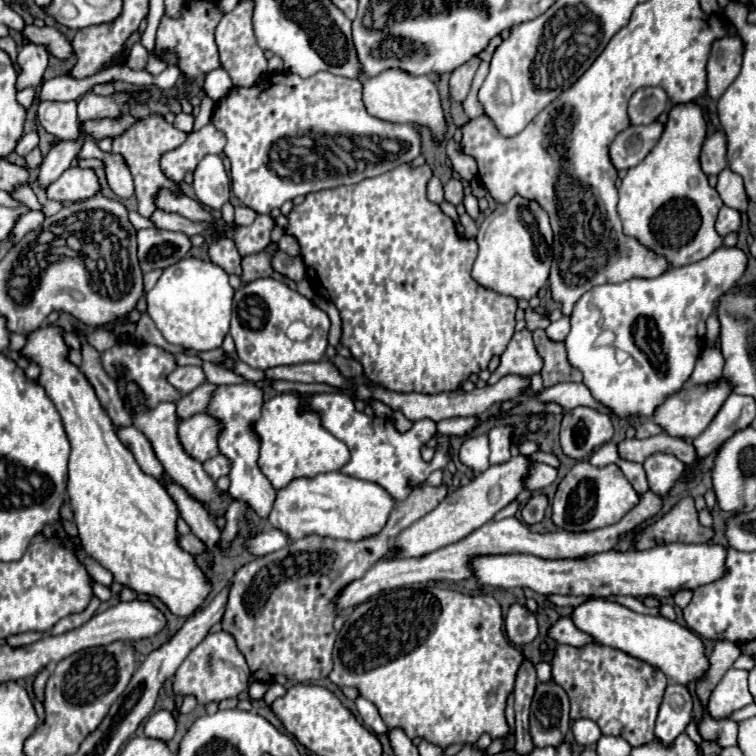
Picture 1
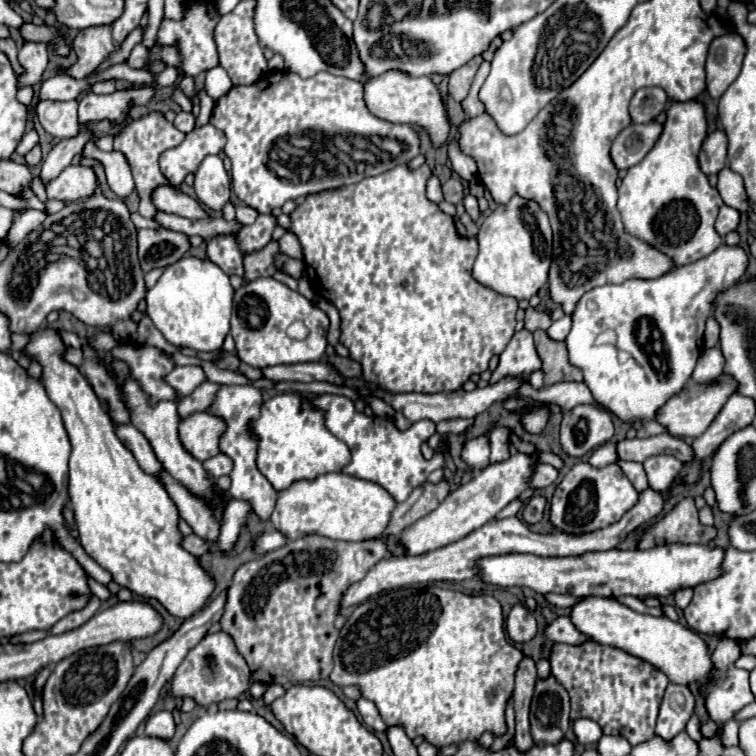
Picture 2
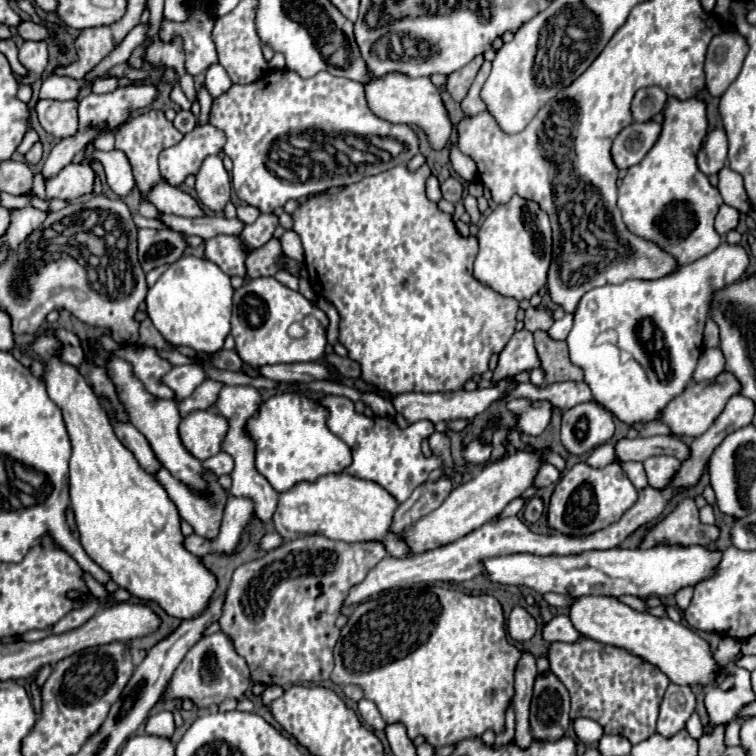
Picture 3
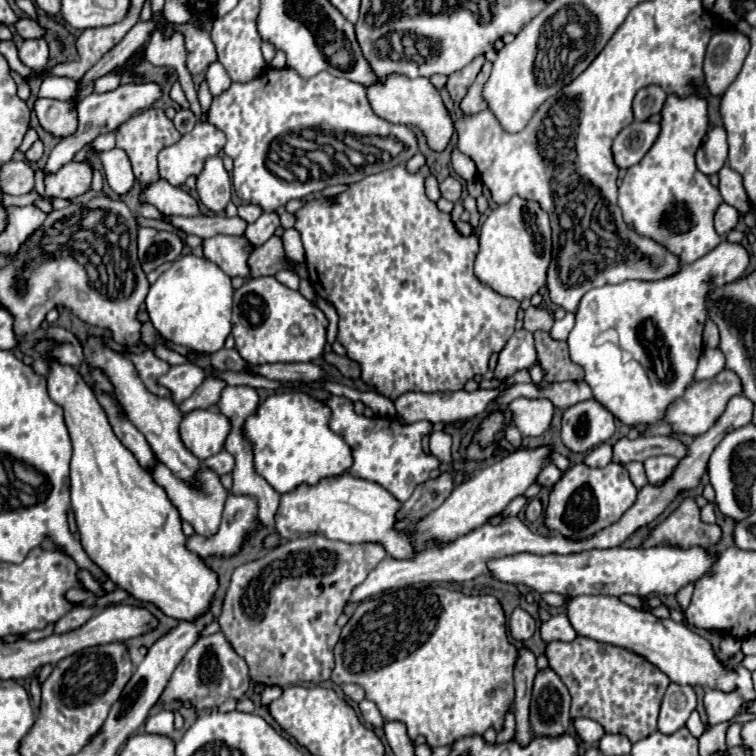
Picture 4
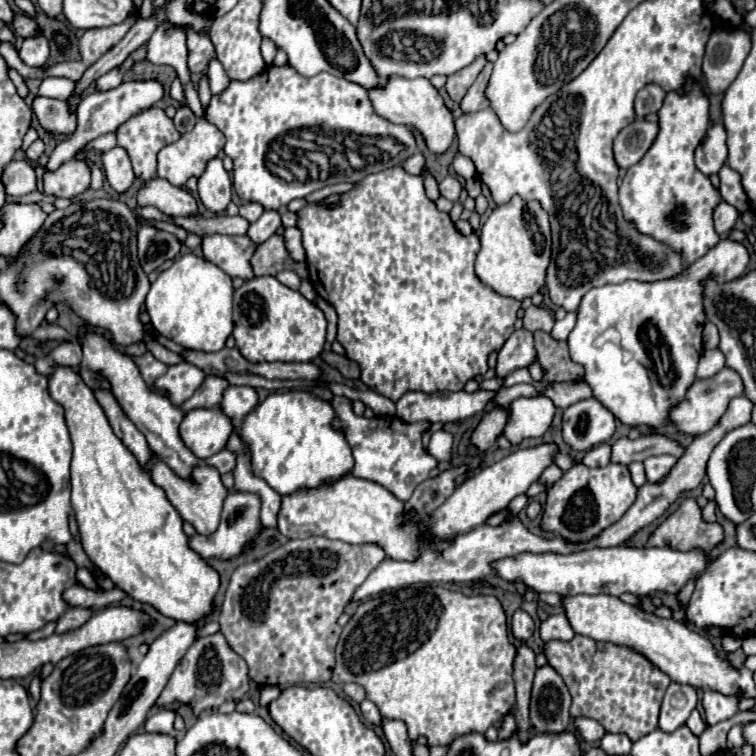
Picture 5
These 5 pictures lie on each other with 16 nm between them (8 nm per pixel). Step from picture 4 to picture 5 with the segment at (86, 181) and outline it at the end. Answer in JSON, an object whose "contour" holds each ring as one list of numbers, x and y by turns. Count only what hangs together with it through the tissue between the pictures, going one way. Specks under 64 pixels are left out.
{"contour":[[70,160,56,172,44,172,44,192,56,198,76,198,90,188,90,168,86,162]]}

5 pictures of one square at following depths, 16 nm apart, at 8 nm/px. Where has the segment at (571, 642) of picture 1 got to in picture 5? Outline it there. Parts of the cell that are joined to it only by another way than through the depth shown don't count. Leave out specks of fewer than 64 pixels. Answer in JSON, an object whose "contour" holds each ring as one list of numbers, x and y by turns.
{"contour":[[556,614,556,616,550,616,548,620,544,620,540,624,540,636,544,642,550,642,550,640,572,640,574,638,574,630,568,622,568,618,564,614]]}

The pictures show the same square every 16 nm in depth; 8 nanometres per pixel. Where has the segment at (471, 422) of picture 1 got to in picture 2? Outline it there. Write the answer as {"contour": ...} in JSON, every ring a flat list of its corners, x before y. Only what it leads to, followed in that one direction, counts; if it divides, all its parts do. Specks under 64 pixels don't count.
{"contour":[[456,418,456,420,448,420,448,422,442,420,436,424,436,430,438,430,438,434,444,434,444,436,464,434,472,424,474,424,474,418]]}

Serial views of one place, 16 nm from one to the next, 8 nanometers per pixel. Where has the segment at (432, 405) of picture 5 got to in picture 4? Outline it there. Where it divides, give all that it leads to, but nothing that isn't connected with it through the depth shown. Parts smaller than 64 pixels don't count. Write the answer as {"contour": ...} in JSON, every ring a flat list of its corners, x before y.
{"contour":[[500,382,498,388,490,388,490,390,474,390,474,392,466,392,466,390,458,390,458,392,436,392,436,394,426,394,426,392,406,392,402,396,398,396,394,400,396,410,400,412,400,416,412,424,412,422,420,422,420,420,430,420,430,422,454,422,454,420,468,420,474,418,476,414,484,412,488,408,490,402,494,402,502,390,506,390,508,384]]}

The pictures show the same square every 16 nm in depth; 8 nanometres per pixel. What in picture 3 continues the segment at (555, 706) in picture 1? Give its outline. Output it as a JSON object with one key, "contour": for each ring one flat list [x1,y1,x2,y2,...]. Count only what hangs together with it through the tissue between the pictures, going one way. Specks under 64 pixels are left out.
{"contour":[[548,672,546,676,538,676,534,684,532,706,530,706,530,728,532,728,532,736,536,738,536,742,560,740,568,730,568,720,570,720,568,712,570,712,570,696,564,684,560,684,560,680,552,676,552,672]]}

